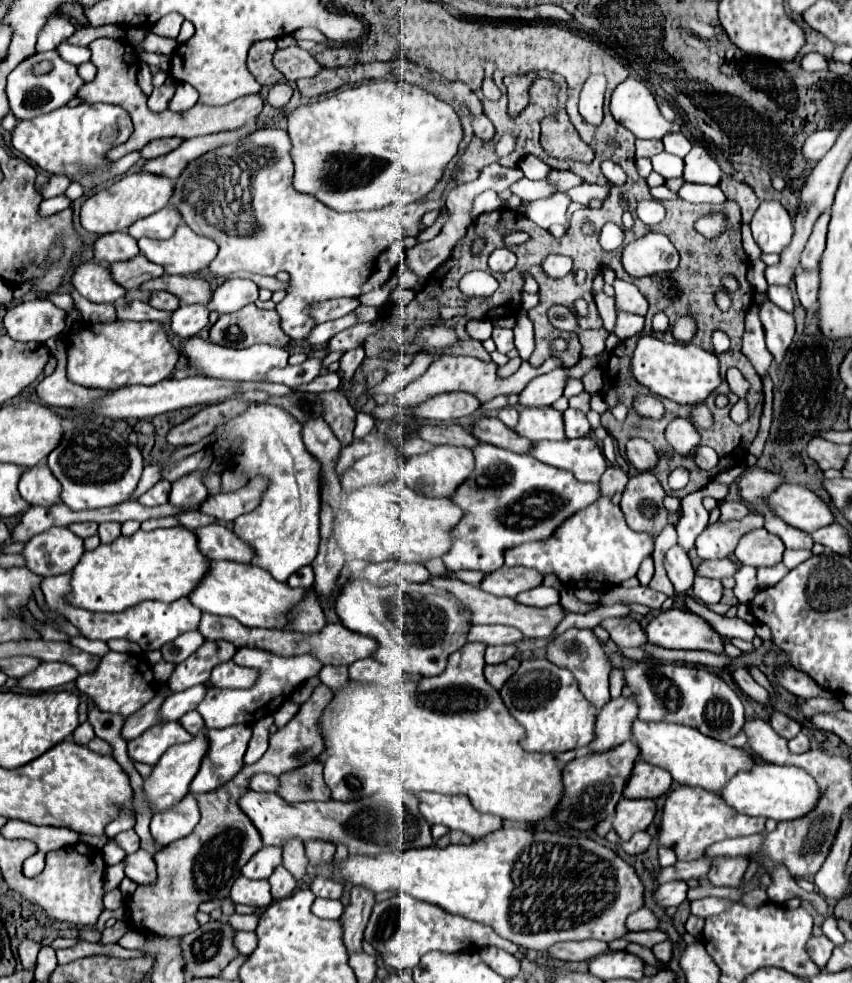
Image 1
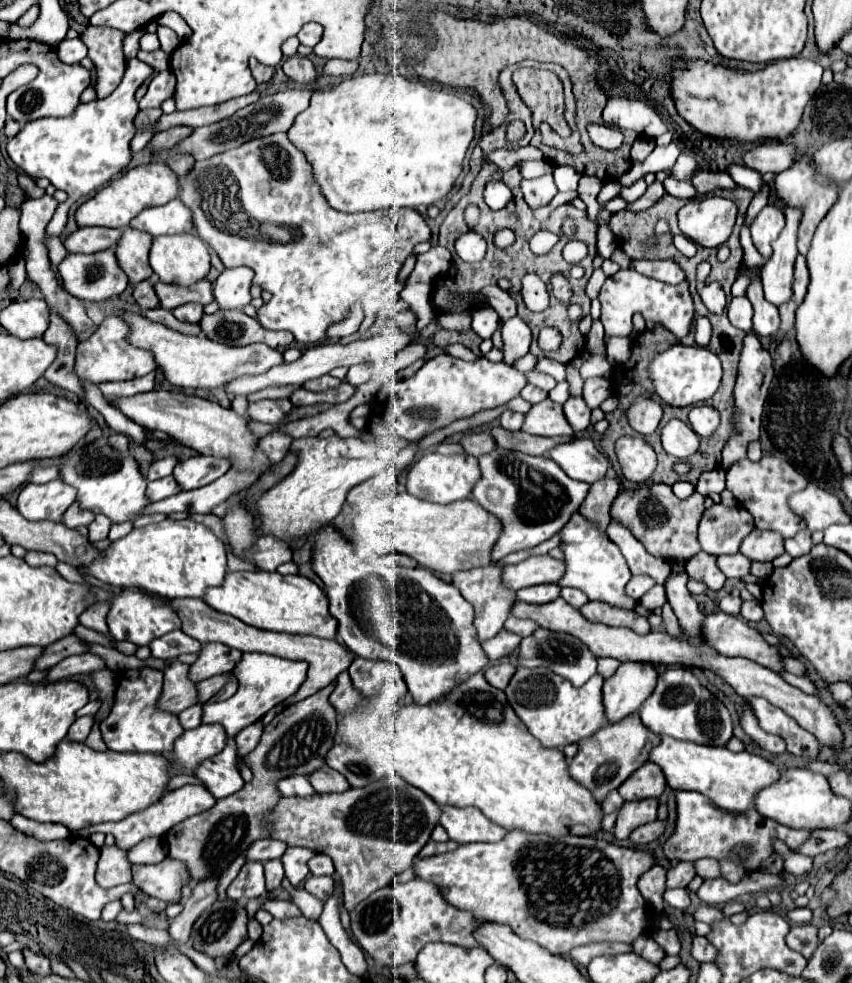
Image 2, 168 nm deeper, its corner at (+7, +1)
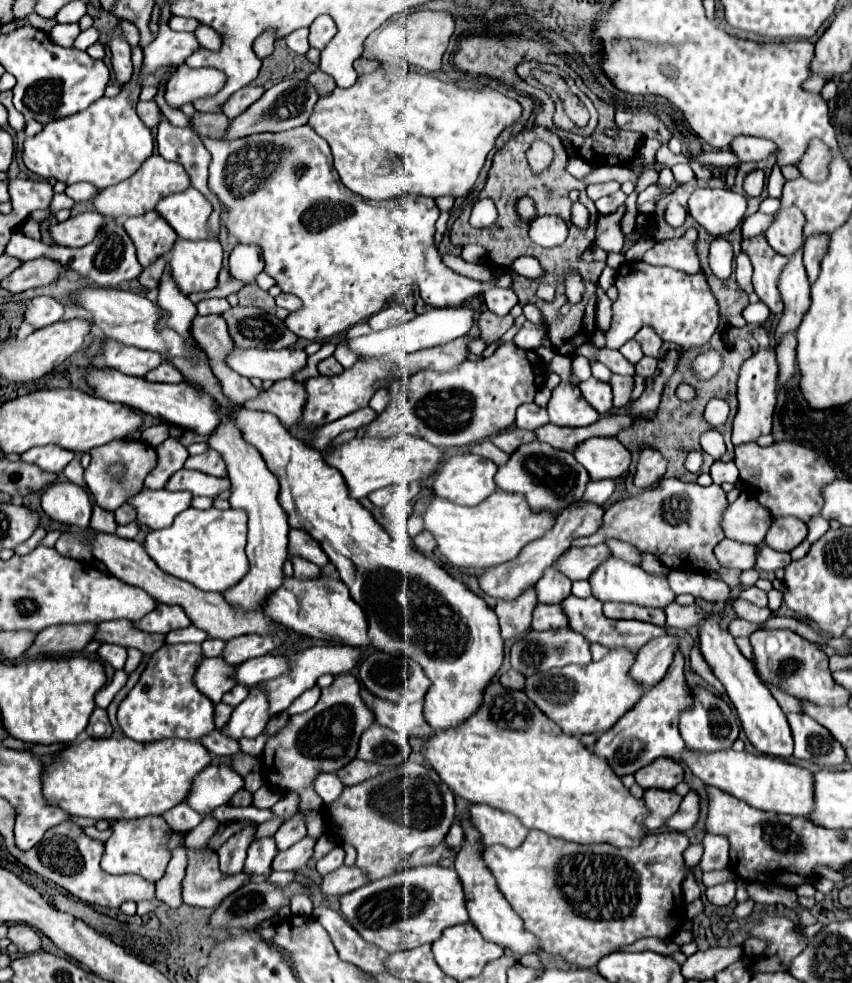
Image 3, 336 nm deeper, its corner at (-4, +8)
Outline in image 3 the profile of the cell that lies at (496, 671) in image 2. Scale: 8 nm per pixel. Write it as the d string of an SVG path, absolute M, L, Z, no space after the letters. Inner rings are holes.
M508 670L506 674L500 676L500 682L506 686L506 688L516 688L516 690L522 690L524 688L524 676L516 670Z

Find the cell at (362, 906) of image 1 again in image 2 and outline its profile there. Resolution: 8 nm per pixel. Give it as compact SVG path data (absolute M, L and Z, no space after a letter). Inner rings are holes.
M375 781L343 793L315 795L313 799L283 797L267 819L273 823L271 837L285 841L289 847L307 847L333 859L335 873L343 883L345 907L351 911L361 899L389 885L395 875L413 865L439 823L439 815L441 807L421 789L405 783L399 795L385 781Z

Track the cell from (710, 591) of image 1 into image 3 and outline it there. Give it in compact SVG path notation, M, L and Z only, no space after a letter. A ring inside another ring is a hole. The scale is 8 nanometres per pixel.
M724 538L714 548L714 556L718 558L720 566L736 568L736 570L750 570L754 566L754 552L756 552L756 546L740 544L728 538Z

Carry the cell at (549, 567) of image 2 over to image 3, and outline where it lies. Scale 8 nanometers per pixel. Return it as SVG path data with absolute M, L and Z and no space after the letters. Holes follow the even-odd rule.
M598 544L594 548L568 548L554 564L558 572L568 576L570 580L588 580L588 576L598 568L606 558L610 556L610 550L606 544Z

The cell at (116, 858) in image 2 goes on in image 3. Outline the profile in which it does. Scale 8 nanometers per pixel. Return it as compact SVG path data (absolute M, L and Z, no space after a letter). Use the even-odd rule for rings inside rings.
M148 816L138 820L114 822L112 836L106 842L102 856L102 868L108 874L138 874L150 882L158 882L164 876L170 852L166 850L166 838L172 830L162 820L162 816Z

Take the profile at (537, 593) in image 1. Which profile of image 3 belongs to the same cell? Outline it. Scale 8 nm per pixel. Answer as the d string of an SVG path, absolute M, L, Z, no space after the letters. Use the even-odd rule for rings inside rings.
M548 568L534 588L536 588L536 594L538 594L538 602L560 604L564 598L570 596L572 582L564 574Z

